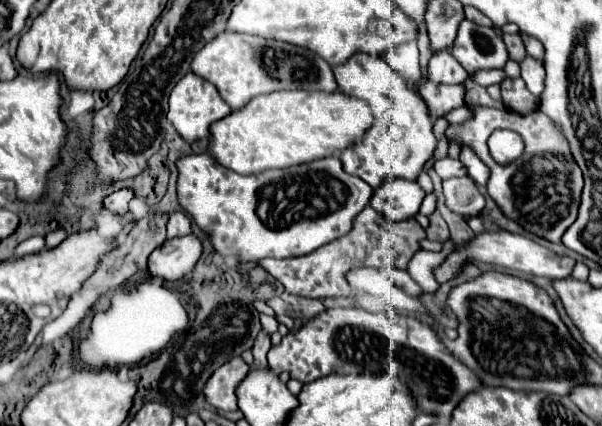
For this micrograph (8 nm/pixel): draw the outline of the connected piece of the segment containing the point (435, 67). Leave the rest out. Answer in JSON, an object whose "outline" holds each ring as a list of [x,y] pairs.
{"outline":[[[443,50],[431,56],[425,78],[441,84],[461,84],[467,80],[467,70],[451,56],[449,50]]]}

